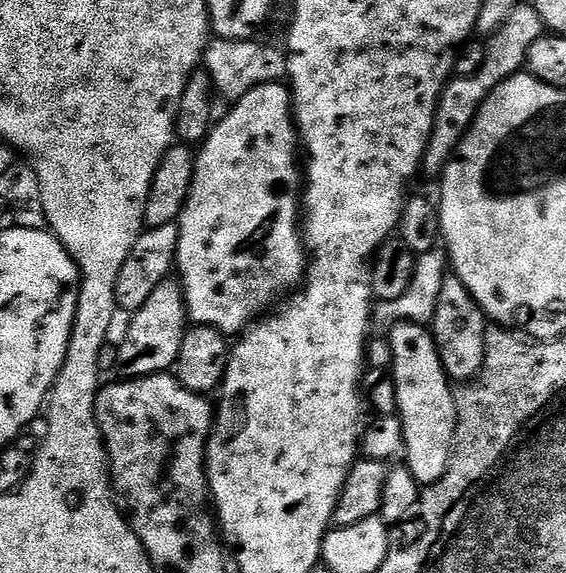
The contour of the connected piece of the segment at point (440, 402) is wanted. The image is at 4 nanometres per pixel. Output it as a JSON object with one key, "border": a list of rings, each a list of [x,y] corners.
{"border":[[[394,323],[388,332],[387,339],[392,356],[391,375],[397,399],[396,415],[401,421],[405,439],[403,464],[419,485],[428,486],[439,482],[449,469],[453,434],[457,431],[455,392],[439,358],[432,331],[424,323]]]}

